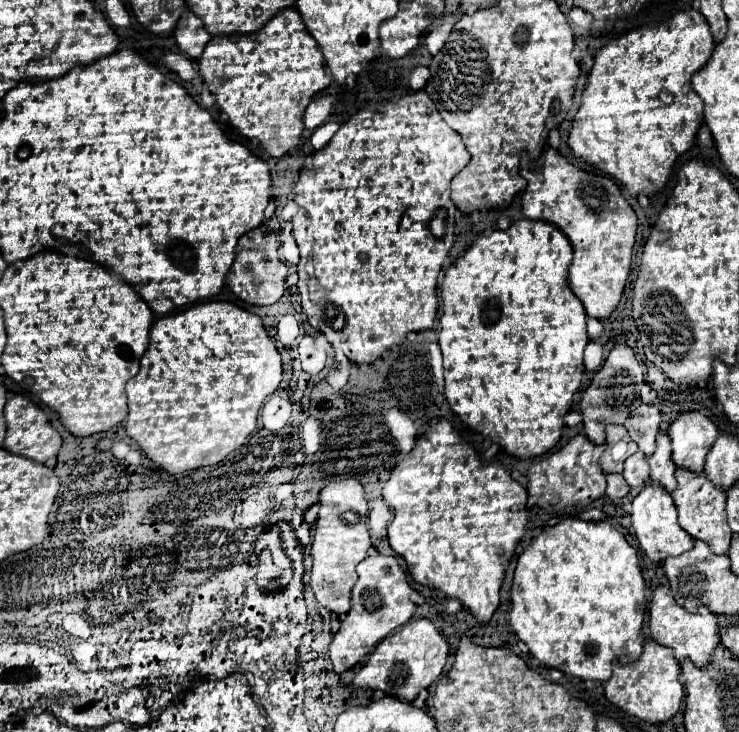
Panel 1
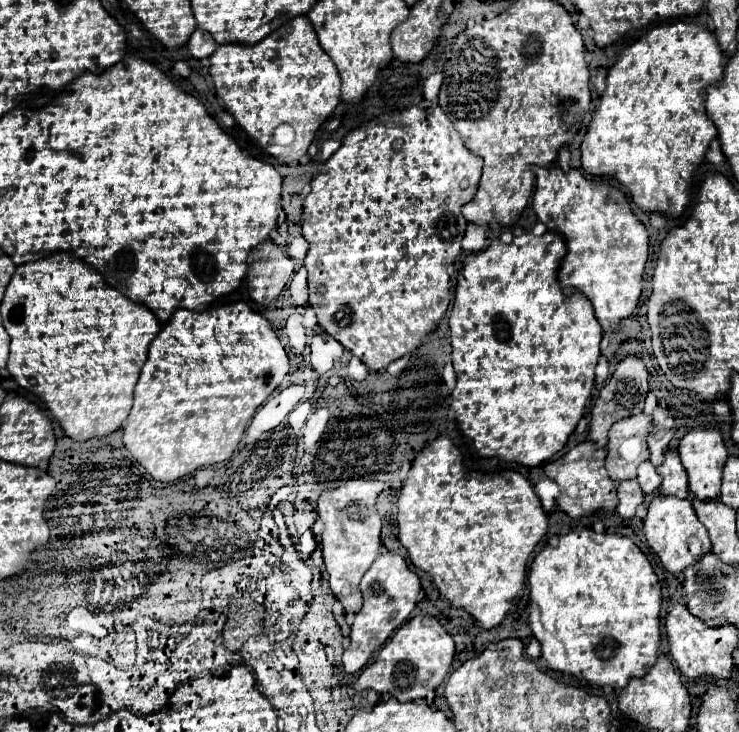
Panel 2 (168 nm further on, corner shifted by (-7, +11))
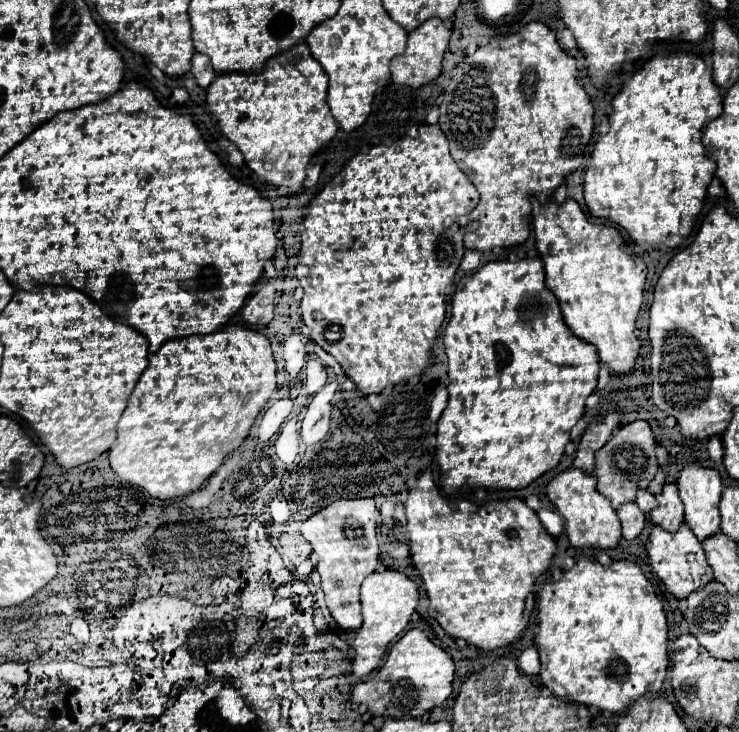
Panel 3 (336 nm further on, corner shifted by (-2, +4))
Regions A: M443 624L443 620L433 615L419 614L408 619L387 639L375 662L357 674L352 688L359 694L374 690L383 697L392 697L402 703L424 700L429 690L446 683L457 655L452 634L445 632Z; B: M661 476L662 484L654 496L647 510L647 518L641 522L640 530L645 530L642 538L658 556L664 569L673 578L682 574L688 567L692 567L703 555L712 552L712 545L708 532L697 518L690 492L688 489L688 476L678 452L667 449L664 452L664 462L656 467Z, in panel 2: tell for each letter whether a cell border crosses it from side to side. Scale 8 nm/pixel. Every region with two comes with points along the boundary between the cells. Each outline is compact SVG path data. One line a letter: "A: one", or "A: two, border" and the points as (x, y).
A: one
B: two, border (657, 494), (673, 495), (689, 499)

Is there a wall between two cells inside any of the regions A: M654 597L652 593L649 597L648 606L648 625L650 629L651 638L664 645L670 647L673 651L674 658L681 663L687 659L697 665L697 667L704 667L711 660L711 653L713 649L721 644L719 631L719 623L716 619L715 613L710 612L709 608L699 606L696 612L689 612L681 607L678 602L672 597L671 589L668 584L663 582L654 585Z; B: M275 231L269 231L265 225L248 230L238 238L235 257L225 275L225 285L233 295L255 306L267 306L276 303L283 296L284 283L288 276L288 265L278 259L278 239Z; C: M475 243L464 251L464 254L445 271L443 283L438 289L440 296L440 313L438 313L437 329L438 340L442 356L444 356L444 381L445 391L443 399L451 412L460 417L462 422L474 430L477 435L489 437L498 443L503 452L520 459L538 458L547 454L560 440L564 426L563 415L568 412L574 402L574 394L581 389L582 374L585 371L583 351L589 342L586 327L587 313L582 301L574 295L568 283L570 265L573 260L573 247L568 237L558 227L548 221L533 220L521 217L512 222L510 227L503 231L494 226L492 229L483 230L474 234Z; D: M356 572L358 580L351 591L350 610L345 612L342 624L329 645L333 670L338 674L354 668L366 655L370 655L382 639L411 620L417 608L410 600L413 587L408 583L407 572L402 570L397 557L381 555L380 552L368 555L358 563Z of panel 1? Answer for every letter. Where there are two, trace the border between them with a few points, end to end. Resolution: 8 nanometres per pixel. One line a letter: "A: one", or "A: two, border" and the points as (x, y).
A: one
B: one
C: one
D: one

